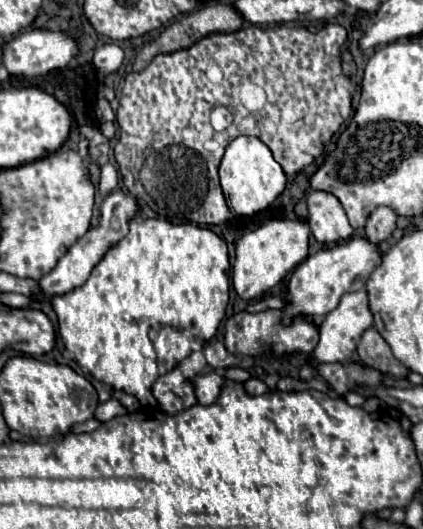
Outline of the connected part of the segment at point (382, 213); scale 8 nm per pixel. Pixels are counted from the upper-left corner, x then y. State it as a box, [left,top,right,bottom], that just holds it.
[365,207,397,245]

